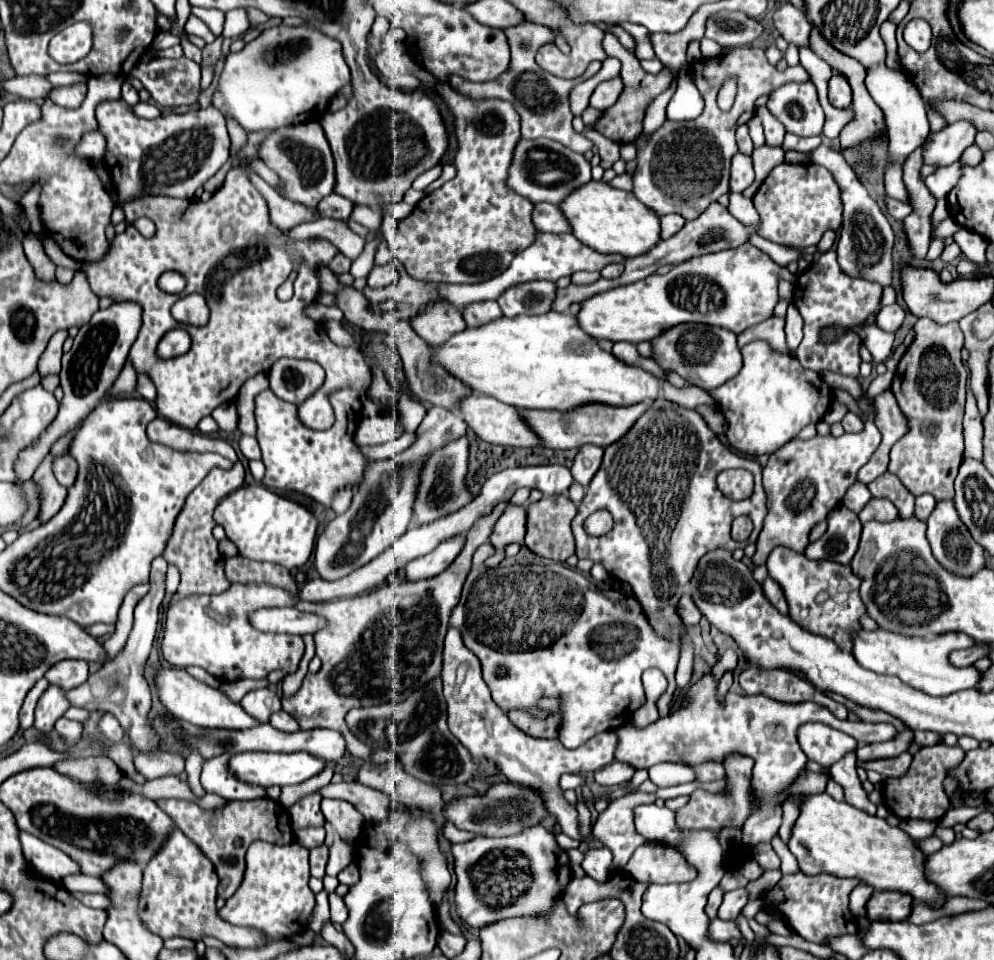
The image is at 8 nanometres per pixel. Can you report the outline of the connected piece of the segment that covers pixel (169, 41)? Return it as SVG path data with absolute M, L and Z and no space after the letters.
M166 30L166 32L160 32L158 36L156 36L156 40L154 40L154 48L170 48L170 46L174 46L174 44L180 44L180 38L178 36L174 36L170 30Z

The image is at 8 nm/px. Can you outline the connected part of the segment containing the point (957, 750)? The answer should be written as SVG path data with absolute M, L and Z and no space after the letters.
M944 742L922 748L914 754L914 762L910 770L900 776L900 778L886 778L884 780L884 804L886 808L896 814L898 818L918 818L918 820L940 820L948 808L950 808L950 798L944 792L944 778L948 776L950 768L956 768L964 760L966 752L960 746L946 746Z

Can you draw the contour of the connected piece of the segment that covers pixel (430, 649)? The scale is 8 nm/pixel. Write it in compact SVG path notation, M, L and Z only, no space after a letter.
M502 502L490 516L478 520L468 530L466 544L458 558L434 578L418 580L416 584L386 584L368 594L320 604L300 600L302 612L326 620L326 626L316 632L316 654L322 658L322 668L316 674L308 672L292 696L282 696L282 708L298 720L302 730L332 728L346 736L348 750L354 756L364 760L372 752L366 744L350 736L344 722L346 712L382 702L402 702L410 692L418 690L420 684L440 676L450 612L460 600L462 584L472 566L472 554L478 546L488 542L492 526L504 508L506 504Z

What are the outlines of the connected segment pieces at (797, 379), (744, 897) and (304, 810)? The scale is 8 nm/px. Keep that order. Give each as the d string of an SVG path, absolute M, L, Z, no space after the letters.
M754 340L740 350L744 366L738 376L708 394L726 418L728 442L748 456L762 456L776 452L804 426L820 422L832 404L832 390L818 372L802 368L794 356L774 350L766 340Z
M736 888L736 890L730 890L724 894L724 900L718 908L718 918L720 920L734 920L740 910L744 908L744 904L748 902L748 892L746 888Z
M316 792L316 794L304 796L294 806L288 808L294 830L302 830L302 828L310 828L310 826L324 826L326 820L320 812L320 800L322 800L322 796Z

